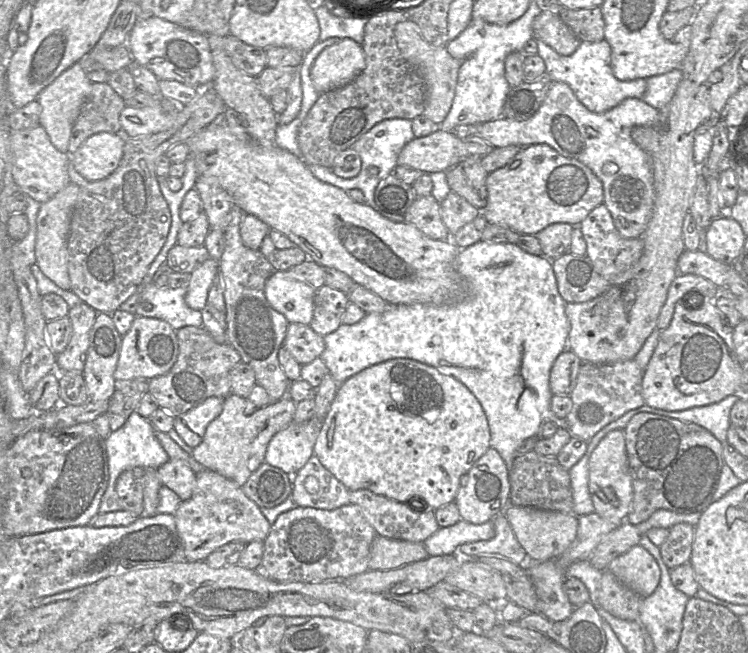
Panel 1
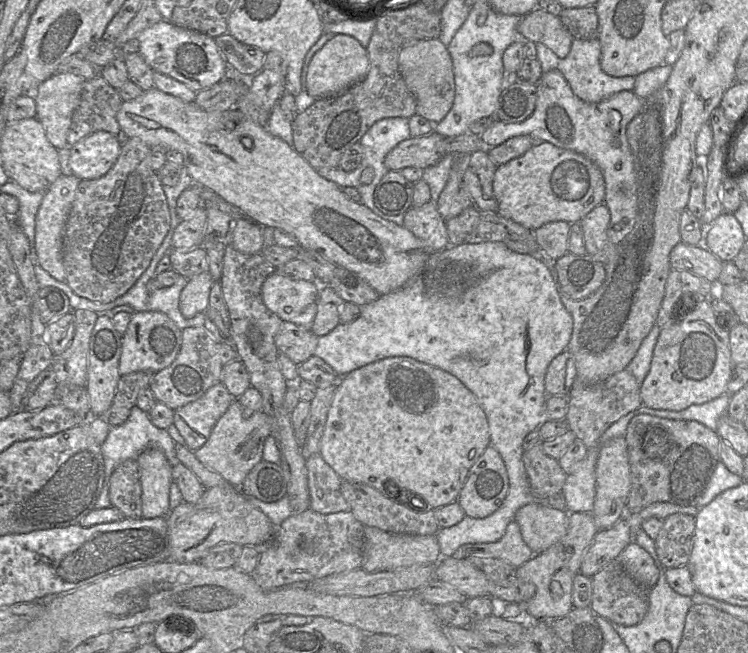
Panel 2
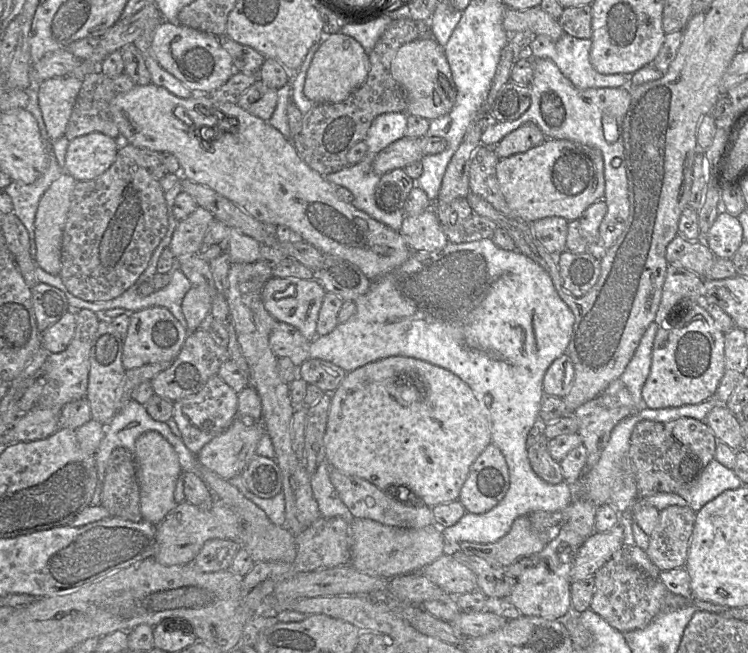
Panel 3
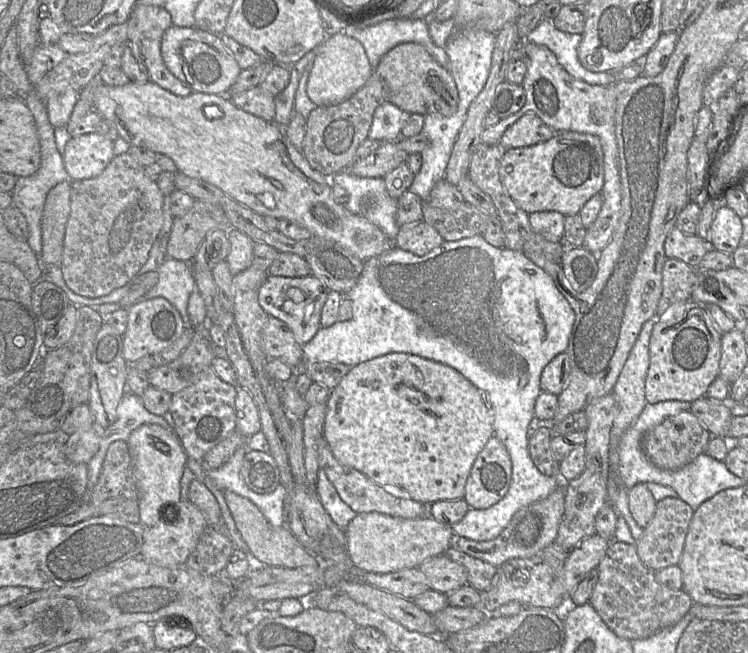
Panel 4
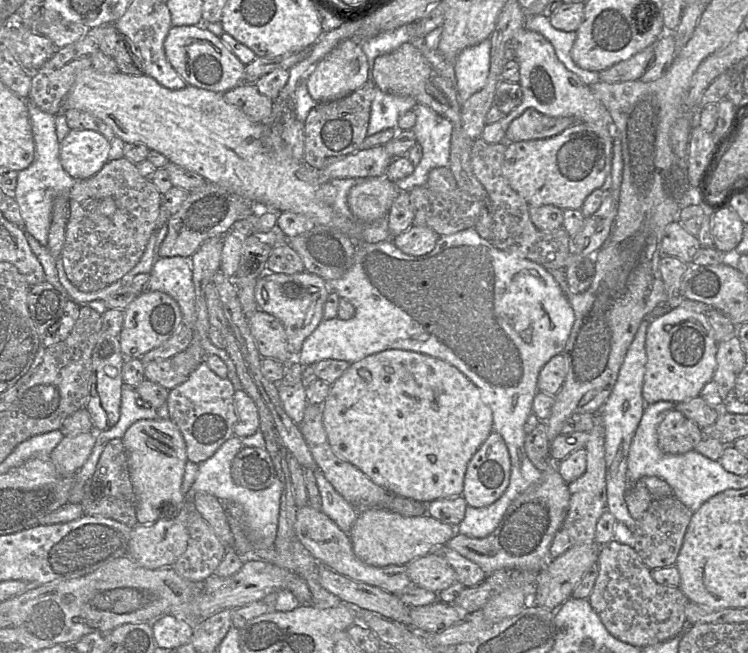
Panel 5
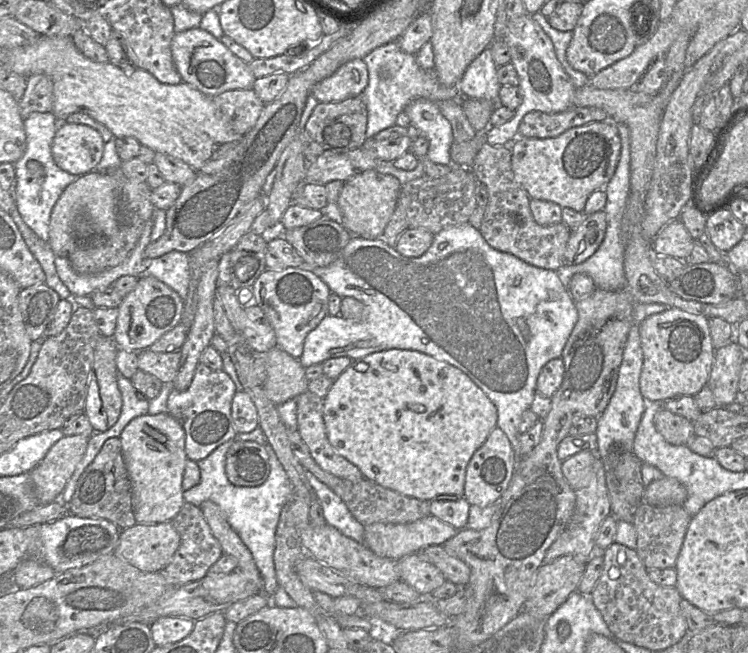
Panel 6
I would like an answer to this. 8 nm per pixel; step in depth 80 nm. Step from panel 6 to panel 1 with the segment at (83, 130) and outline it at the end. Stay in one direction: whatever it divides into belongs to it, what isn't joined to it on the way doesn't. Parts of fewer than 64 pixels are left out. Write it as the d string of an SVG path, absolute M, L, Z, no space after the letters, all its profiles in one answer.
M99 132L87 138L80 147L69 154L74 169L87 181L100 181L118 167L125 142L116 134Z

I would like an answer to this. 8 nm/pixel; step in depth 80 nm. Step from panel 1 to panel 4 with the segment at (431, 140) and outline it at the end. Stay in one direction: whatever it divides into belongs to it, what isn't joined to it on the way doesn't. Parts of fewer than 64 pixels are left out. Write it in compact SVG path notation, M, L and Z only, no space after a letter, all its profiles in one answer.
M399 140L385 142L366 157L356 158L346 170L359 177L383 178L406 162L408 156L409 154L400 147Z

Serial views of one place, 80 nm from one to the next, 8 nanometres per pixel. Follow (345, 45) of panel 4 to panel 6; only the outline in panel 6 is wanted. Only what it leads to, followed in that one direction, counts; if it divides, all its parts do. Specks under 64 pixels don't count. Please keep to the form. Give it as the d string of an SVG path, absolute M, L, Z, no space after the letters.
M363 59L351 60L334 74L318 82L311 91L321 103L340 102L359 96L368 84L368 69Z

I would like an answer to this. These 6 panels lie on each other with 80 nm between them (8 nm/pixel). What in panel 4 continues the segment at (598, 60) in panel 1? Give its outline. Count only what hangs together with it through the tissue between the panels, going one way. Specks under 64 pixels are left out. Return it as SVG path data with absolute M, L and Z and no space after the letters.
M542 19L526 38L527 42L550 49L555 54L558 63L575 79L590 85L614 84L616 72L592 72L582 66L577 54L581 40L581 34L563 32L556 28L549 19Z

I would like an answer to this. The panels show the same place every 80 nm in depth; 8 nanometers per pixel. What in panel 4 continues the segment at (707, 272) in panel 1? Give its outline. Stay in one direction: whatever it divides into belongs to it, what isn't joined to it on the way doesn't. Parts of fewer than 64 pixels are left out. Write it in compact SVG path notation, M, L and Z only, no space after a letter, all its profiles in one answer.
M674 226L664 242L666 258L683 261L693 269L697 269L708 250L713 249L697 235L689 236Z

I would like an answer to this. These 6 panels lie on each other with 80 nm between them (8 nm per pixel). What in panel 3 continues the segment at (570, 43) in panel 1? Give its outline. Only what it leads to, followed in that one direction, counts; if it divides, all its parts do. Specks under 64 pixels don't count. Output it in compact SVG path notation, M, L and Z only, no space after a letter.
M541 7L525 10L505 8L503 28L508 34L529 30L536 36L544 35L557 41L564 33L558 19L543 11Z

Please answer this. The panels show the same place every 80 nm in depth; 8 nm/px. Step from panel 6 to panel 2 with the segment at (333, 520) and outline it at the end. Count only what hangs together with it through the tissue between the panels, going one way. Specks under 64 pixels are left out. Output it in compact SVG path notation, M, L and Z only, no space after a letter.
M317 453L306 456L311 510L321 514L351 511L341 493L341 478Z

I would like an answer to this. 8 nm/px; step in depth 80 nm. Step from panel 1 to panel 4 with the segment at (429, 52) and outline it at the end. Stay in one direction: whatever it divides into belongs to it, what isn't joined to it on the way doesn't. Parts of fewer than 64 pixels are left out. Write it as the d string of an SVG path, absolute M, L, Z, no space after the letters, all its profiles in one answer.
M402 43L387 52L375 73L387 90L387 101L409 114L453 115L458 106L458 90L449 70L442 67L420 44Z

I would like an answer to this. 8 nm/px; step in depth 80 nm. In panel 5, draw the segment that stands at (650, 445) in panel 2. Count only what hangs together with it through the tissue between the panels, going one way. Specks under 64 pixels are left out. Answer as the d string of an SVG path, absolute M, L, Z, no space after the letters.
M676 409L666 413L657 428L658 446L665 454L693 451L704 438L702 429Z

